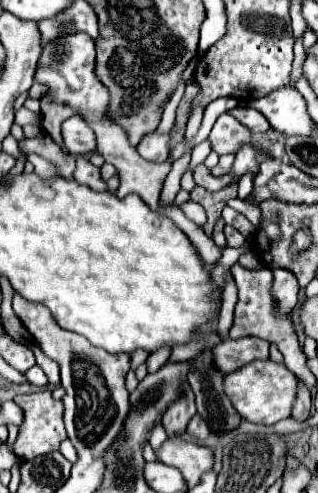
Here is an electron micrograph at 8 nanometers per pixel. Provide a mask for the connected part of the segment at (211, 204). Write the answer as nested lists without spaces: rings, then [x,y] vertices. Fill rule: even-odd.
[[[237,180],[231,182],[229,186],[225,186],[219,192],[207,192],[207,190],[199,188],[199,186],[195,186],[191,190],[191,200],[199,202],[205,208],[205,212],[207,212],[207,222],[203,226],[203,230],[205,230],[207,236],[213,236],[213,228],[215,228],[215,224],[221,218],[221,210],[223,210],[223,206],[231,198],[237,198]]]

